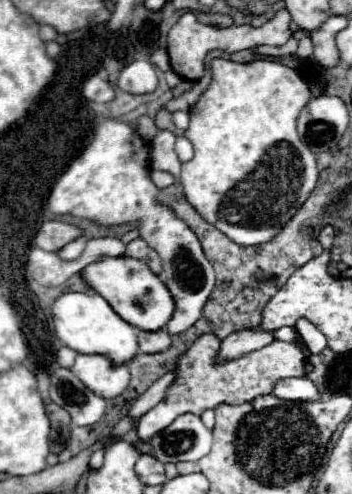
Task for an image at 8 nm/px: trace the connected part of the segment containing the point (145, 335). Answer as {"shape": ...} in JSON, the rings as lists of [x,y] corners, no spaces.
{"shape":[[[142,331],[138,335],[142,353],[160,353],[166,351],[172,343],[172,337],[166,331]]]}

